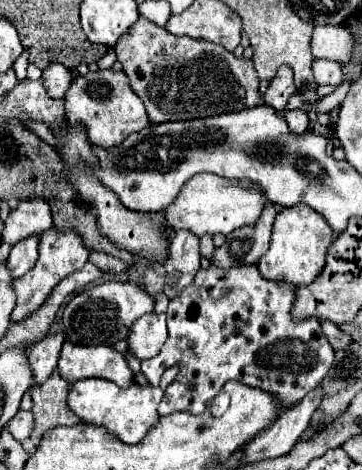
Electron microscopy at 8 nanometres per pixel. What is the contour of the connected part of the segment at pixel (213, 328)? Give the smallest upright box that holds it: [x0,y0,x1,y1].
[141,266,333,416]

